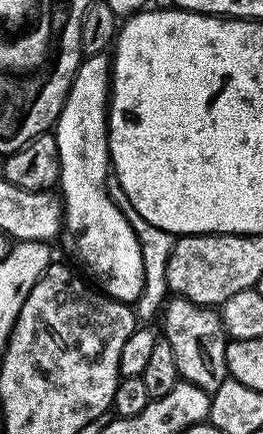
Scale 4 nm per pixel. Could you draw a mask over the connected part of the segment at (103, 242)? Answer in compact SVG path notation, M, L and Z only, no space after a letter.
M87 55L76 70L54 127L60 157L58 194L64 208L62 242L76 257L75 265L103 293L119 302L135 304L143 292L142 248L125 211L107 194L106 178L110 173L108 103L111 89L112 64L109 55Z

